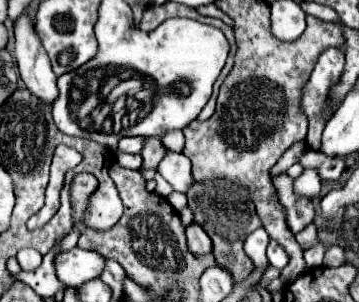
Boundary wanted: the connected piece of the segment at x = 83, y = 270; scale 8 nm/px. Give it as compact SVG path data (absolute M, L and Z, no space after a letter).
M73 248L69 252L63 252L55 260L57 278L65 282L67 286L81 286L87 280L97 278L105 268L105 258L97 252Z

